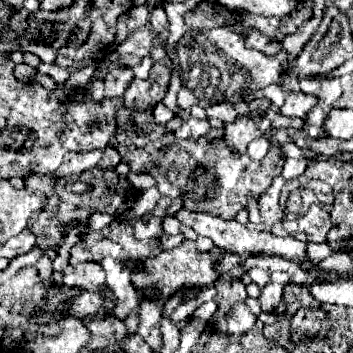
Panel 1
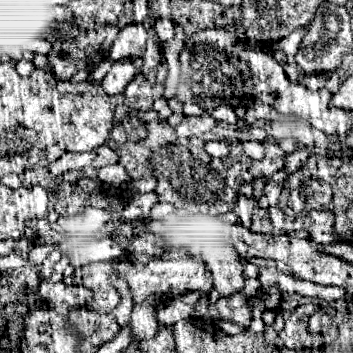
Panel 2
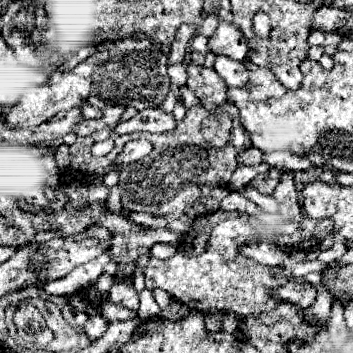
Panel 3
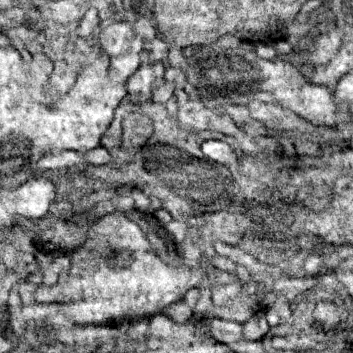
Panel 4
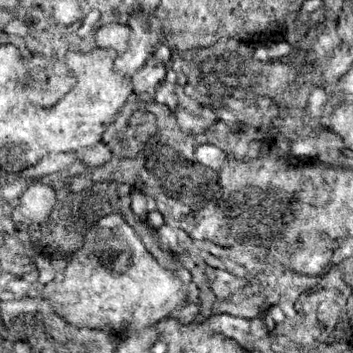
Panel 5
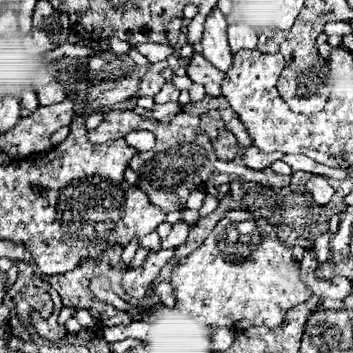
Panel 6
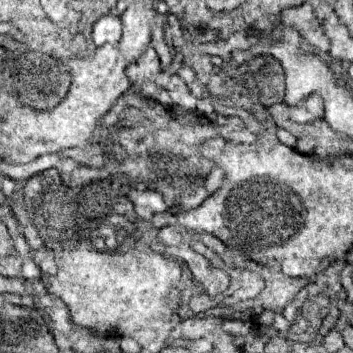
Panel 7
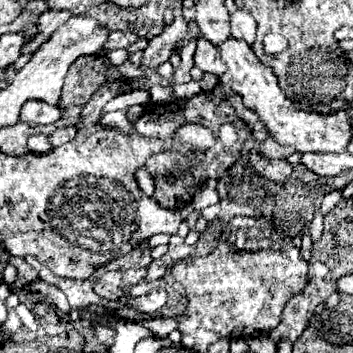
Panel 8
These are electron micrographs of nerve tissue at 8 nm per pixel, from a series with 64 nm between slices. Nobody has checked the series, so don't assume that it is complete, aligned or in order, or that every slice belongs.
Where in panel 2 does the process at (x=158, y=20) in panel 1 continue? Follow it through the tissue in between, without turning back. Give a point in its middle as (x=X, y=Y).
(x=165, y=30)

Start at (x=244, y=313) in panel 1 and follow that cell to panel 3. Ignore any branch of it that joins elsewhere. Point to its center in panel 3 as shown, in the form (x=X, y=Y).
(x=121, y=293)

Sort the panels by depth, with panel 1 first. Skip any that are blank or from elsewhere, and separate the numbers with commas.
1, 2, 3, 4, 5, 6, 7, 8

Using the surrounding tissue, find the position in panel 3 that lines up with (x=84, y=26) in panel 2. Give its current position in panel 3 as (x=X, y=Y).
(x=268, y=26)

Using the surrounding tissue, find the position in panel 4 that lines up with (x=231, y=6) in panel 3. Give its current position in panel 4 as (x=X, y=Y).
(x=121, y=6)

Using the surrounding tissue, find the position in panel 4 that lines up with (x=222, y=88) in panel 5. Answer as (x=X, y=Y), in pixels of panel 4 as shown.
(x=225, y=84)

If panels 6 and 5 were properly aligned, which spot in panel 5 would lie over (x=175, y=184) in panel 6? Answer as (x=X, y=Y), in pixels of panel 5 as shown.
(x=169, y=190)

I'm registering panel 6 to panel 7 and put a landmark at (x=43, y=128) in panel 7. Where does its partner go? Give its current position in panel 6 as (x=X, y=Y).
(x=306, y=134)

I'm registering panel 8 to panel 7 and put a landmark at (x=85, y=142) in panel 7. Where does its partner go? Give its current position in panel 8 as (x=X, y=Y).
(x=268, y=139)

